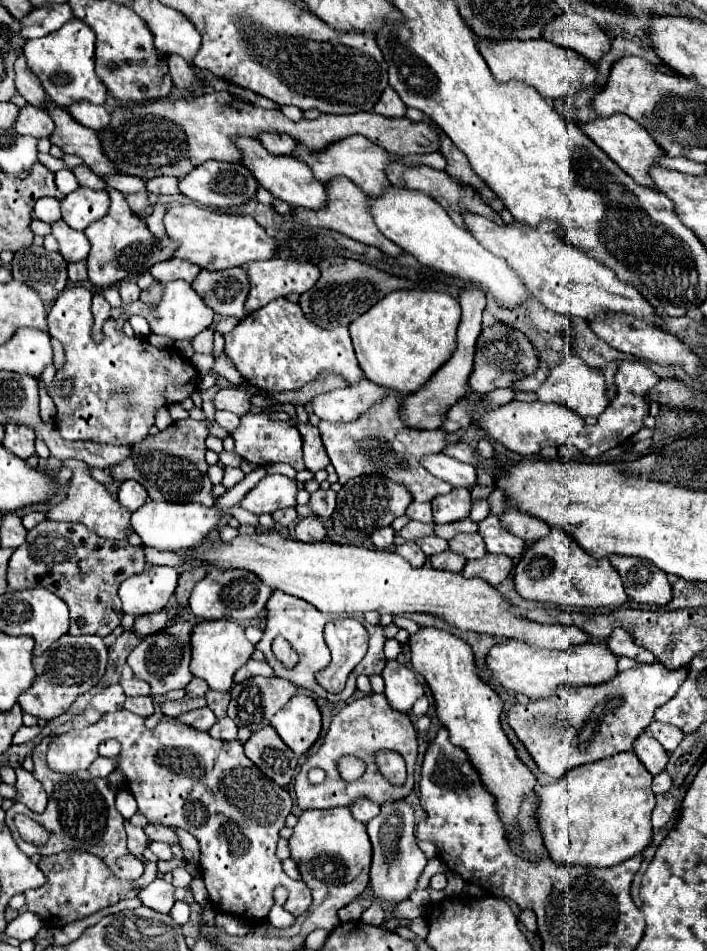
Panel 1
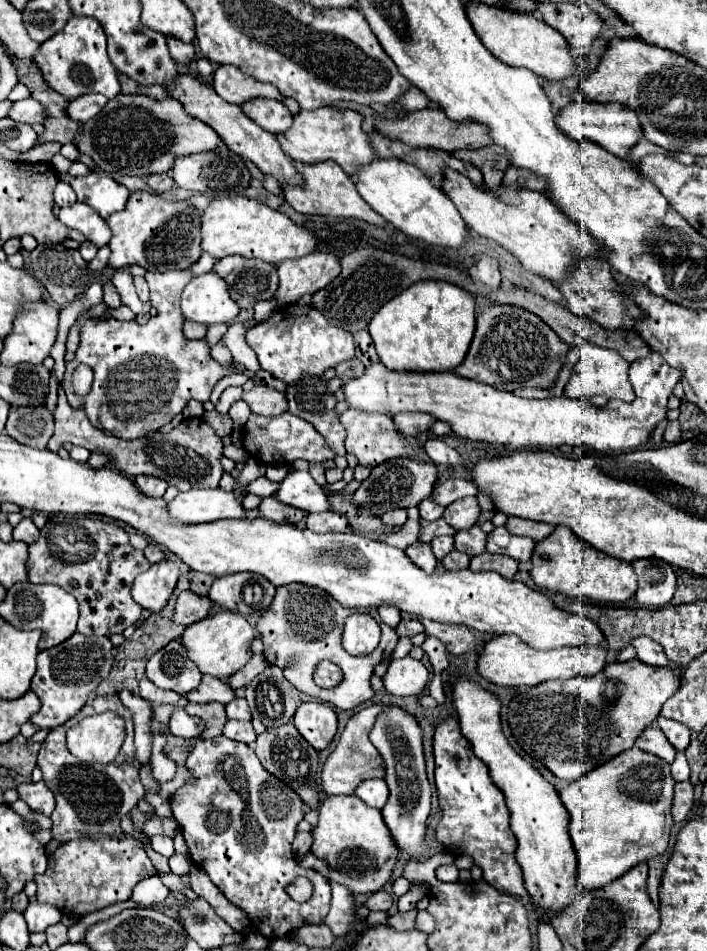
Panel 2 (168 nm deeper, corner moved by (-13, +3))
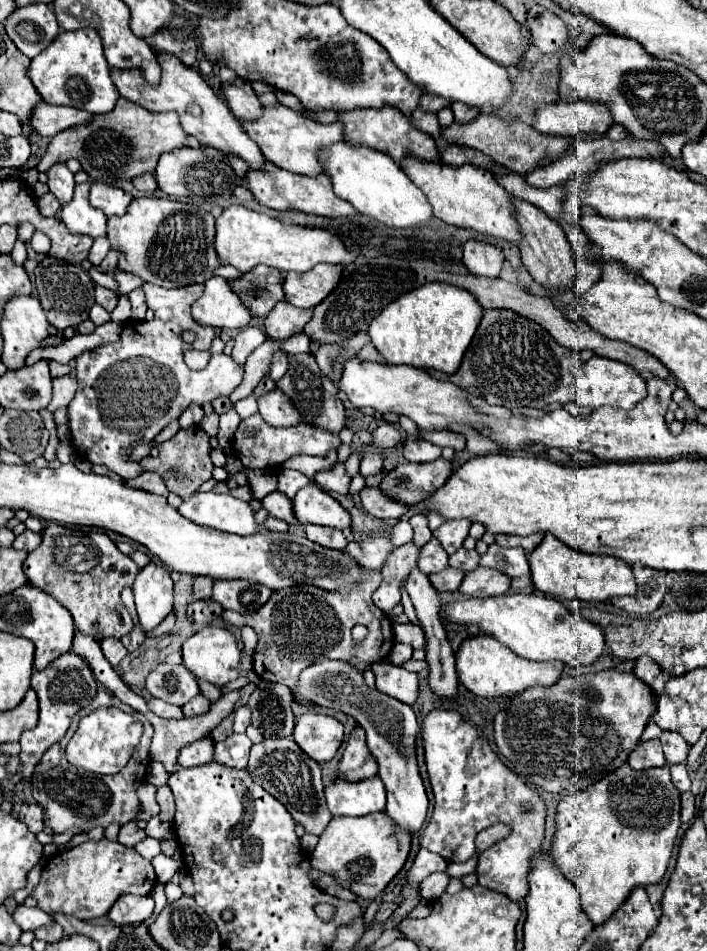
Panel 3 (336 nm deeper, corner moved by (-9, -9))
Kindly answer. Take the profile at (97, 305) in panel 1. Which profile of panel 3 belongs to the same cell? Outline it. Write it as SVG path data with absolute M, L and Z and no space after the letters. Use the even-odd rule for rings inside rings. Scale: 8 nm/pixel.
M96 287L96 303L102 305L106 311L114 311L114 307L118 303L118 297L114 297L114 293L110 293L108 289Z

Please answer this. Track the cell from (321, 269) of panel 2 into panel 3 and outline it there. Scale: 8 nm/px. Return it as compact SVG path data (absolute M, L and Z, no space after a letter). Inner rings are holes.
M316 265L306 273L290 271L284 279L284 297L294 307L314 307L318 305L338 283L342 265Z

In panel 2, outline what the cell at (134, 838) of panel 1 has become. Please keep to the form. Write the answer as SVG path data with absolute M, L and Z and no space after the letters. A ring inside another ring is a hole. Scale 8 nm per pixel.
M80 837L62 843L50 857L44 875L34 877L38 885L36 899L58 907L60 911L70 911L80 917L104 909L108 905L130 899L132 889L138 881L156 875L156 867L146 855L142 843L132 837Z

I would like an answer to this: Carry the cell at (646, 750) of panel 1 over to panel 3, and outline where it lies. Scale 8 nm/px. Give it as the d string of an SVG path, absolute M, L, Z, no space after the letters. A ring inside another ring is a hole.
M650 739L650 741L640 743L640 745L630 753L628 765L630 765L632 769L636 769L636 771L648 769L648 767L662 767L662 765L666 765L660 739Z

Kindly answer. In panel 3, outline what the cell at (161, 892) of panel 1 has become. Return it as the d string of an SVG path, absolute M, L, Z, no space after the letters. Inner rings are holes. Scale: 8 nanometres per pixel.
M122 895L110 909L108 917L116 925L138 925L154 913L152 895Z

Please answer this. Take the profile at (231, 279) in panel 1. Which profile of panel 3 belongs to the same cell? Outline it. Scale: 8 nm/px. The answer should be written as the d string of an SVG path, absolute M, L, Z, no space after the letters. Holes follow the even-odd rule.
M258 265L238 279L230 279L232 291L240 297L252 317L266 317L282 301L282 273L274 267Z

